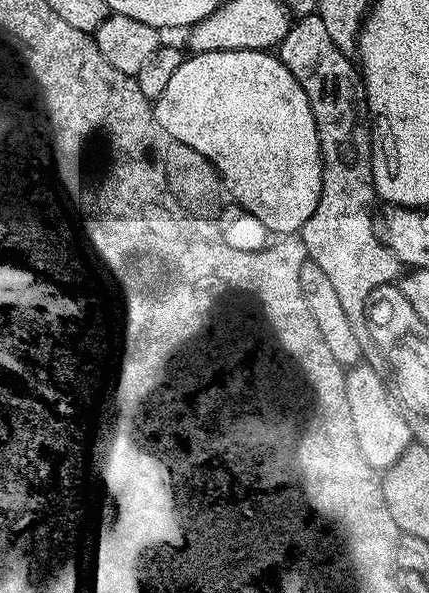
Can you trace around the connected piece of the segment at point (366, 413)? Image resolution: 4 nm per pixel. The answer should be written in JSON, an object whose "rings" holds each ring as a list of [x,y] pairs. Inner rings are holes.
{"rings":[[[358,364],[345,374],[347,405],[351,410],[357,448],[367,460],[370,468],[384,472],[399,460],[399,456],[411,443],[407,420],[398,409],[390,387],[365,364]],[[386,384],[386,387],[385,387]]]}

